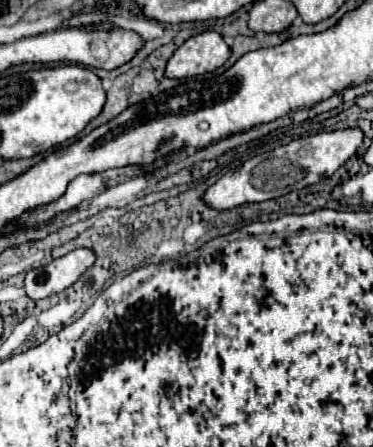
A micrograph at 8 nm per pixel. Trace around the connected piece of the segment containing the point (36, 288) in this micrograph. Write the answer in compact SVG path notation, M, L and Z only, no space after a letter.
M78 247L68 255L54 259L46 267L32 269L24 279L26 295L32 299L46 299L54 293L60 293L76 283L78 277L94 265L94 261L96 255L92 249Z

